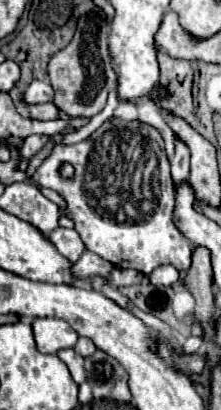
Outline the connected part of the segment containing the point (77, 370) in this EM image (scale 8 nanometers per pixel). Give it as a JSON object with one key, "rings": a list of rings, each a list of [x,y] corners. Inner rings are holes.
{"rings":[[[65,348],[65,350],[57,352],[57,358],[59,358],[59,360],[63,360],[63,362],[67,364],[69,372],[71,372],[71,376],[73,376],[73,380],[75,380],[77,384],[81,384],[81,382],[85,380],[83,358],[81,358],[79,354],[75,354],[75,352],[73,352],[73,348]]]}

